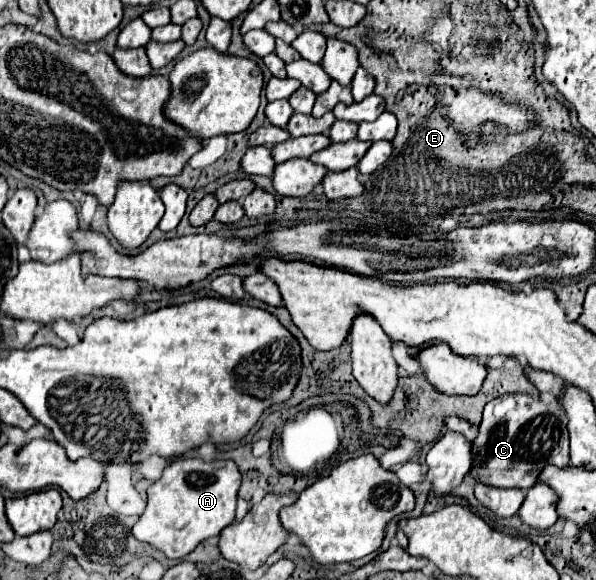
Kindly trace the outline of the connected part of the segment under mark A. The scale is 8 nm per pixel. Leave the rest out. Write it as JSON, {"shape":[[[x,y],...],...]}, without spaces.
{"shape":[[[202,459],[172,461],[158,481],[148,487],[148,505],[140,521],[132,527],[138,541],[160,549],[168,559],[182,559],[198,543],[216,537],[236,515],[236,495],[240,487],[240,471],[234,461],[204,463]]]}

